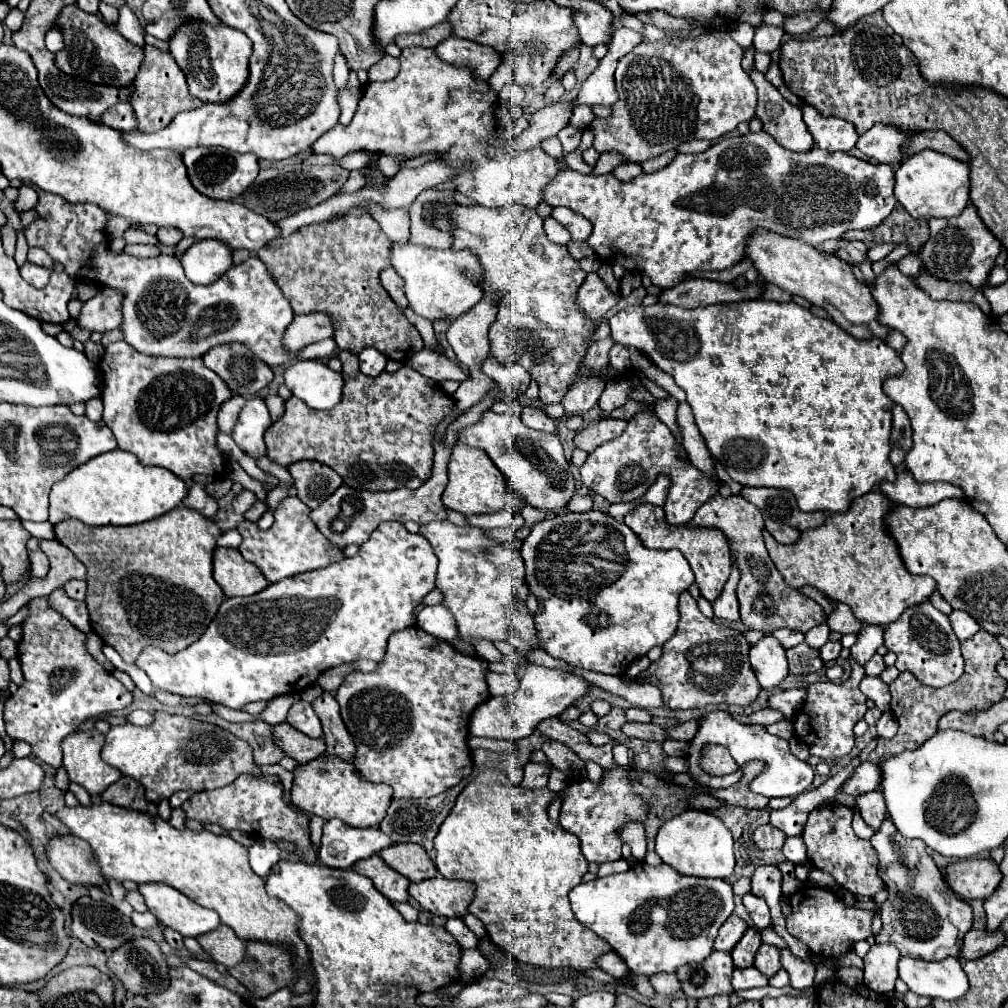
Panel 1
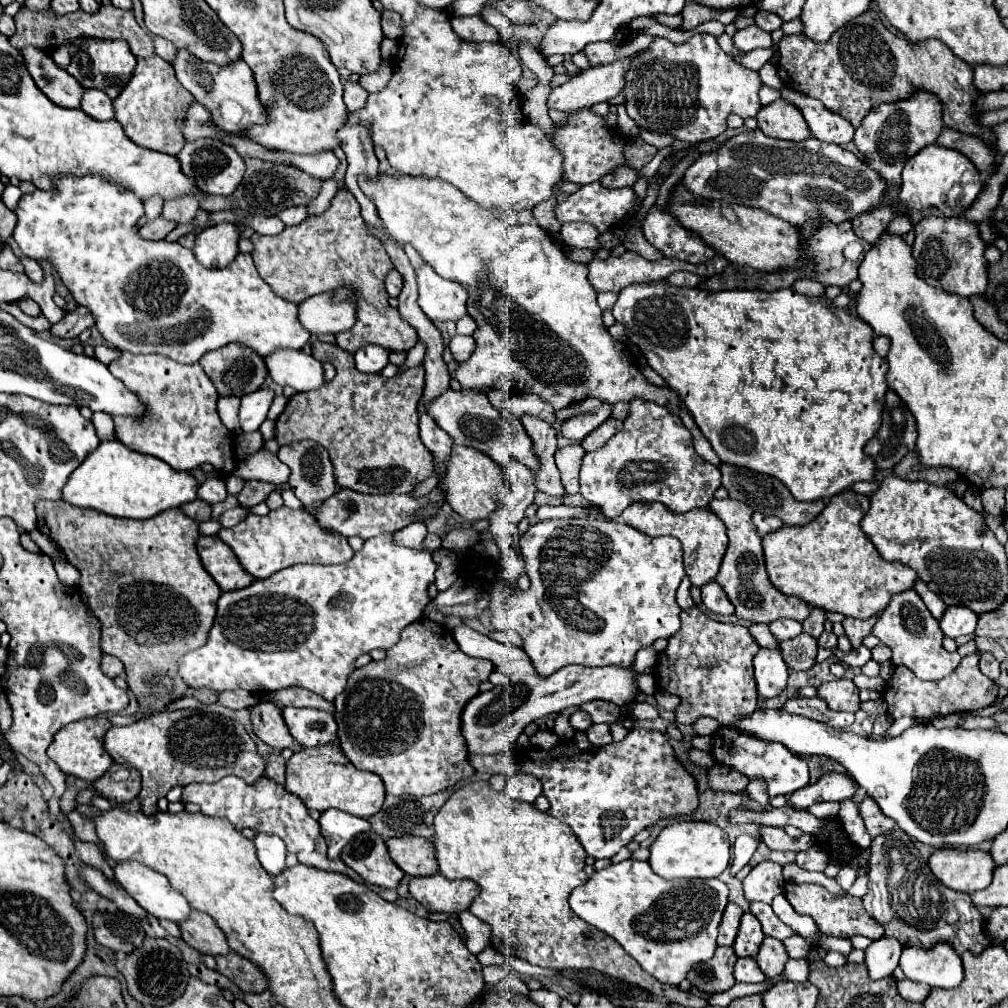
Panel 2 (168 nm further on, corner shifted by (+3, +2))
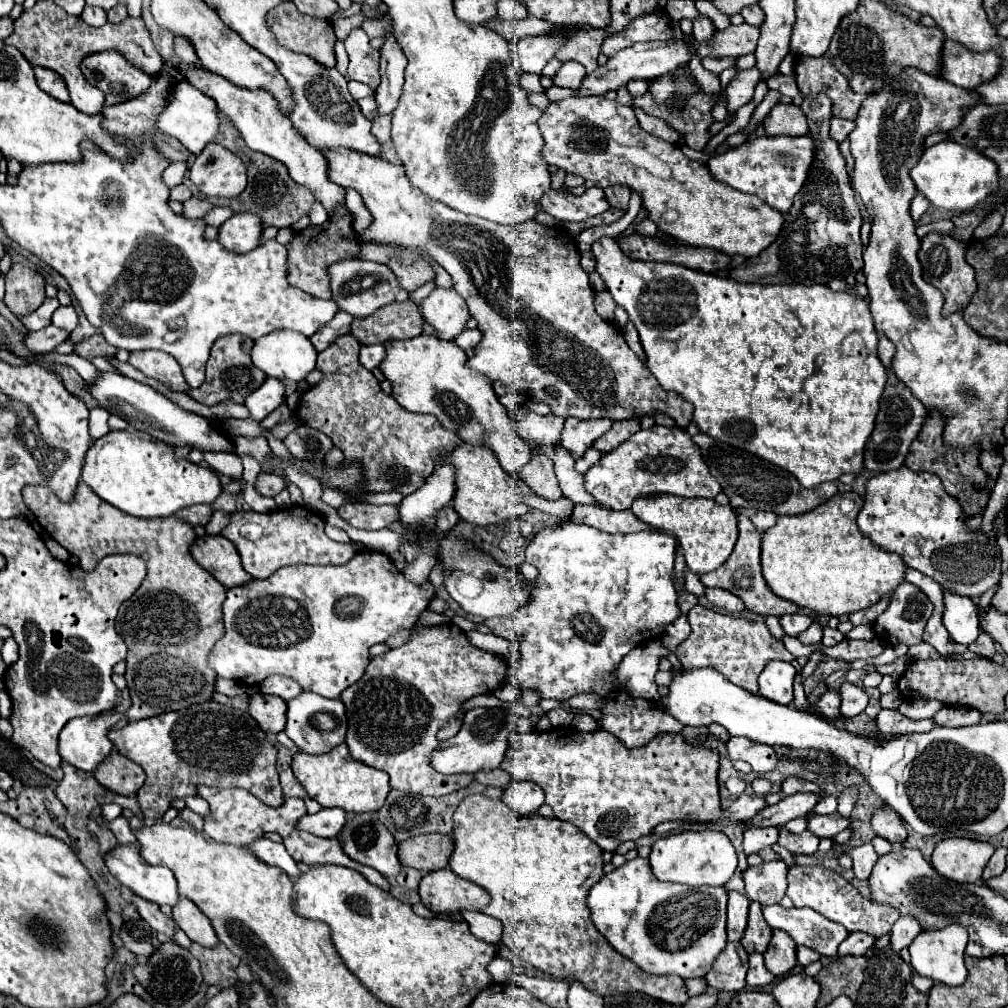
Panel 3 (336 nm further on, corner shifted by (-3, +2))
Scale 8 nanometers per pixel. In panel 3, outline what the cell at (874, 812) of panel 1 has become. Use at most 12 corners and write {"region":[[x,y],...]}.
{"region":[[877,809],[871,827],[889,843],[903,845],[907,829],[891,809]]}

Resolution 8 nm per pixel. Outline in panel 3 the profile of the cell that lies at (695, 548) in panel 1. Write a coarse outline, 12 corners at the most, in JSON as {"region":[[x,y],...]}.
{"region":[[637,497],[643,523],[675,535],[703,575],[729,559],[735,509],[713,499]]}

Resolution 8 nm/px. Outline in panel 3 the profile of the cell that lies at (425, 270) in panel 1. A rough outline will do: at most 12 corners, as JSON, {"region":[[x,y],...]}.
{"region":[[435,287],[421,303],[441,339],[455,339],[469,319],[455,289]]}

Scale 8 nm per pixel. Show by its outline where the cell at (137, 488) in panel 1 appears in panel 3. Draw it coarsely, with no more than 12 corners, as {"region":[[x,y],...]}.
{"region":[[109,431],[81,479],[135,517],[213,503],[221,481],[141,431]]}

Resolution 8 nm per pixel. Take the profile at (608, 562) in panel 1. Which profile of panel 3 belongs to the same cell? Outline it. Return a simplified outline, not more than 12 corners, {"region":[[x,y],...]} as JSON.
{"region":[[573,521],[533,537],[533,599],[485,625],[517,687],[603,697],[627,749],[683,725],[617,689],[679,617],[675,537]]}

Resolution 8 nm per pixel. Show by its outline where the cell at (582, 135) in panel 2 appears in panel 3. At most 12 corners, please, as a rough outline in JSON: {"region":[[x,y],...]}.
{"region":[[605,97],[549,103],[543,159],[641,195],[681,245],[755,257],[783,215]]}

